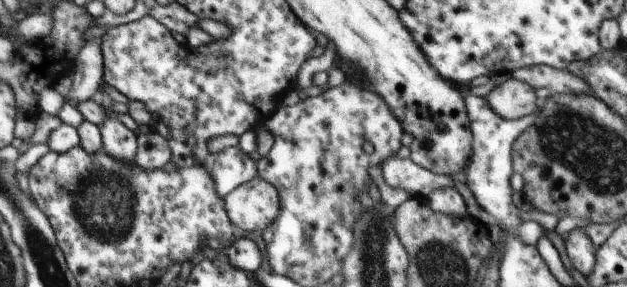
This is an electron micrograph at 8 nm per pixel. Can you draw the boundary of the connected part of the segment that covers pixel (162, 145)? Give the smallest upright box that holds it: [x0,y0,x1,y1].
[135,132,171,171]

